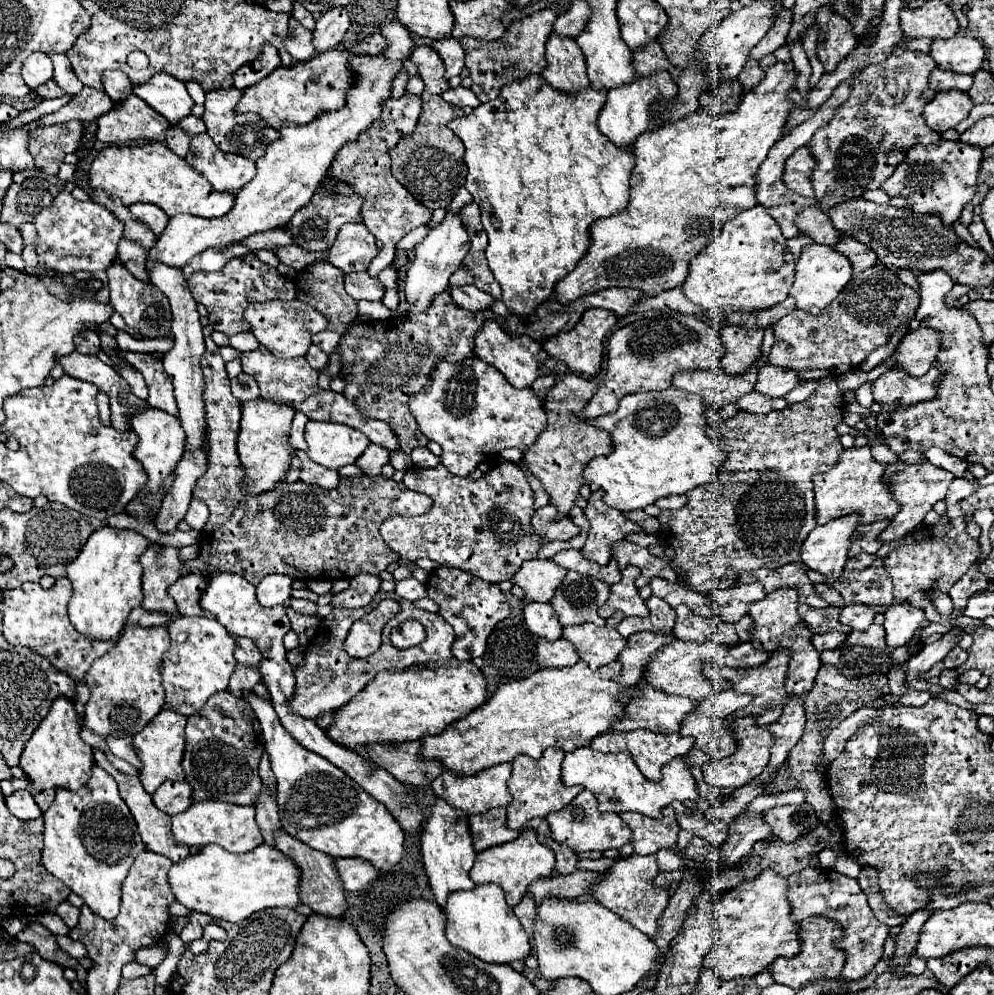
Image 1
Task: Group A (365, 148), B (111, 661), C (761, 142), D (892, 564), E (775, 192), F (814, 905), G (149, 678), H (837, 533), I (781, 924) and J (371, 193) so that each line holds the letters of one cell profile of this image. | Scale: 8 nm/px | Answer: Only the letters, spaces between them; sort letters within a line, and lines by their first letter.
A J
B G
C
D
E
F
H
I

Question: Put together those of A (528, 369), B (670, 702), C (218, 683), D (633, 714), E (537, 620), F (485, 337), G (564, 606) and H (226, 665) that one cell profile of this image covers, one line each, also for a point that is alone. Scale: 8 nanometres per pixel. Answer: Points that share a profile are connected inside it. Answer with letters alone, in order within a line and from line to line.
A F
B D
C H
E
G

